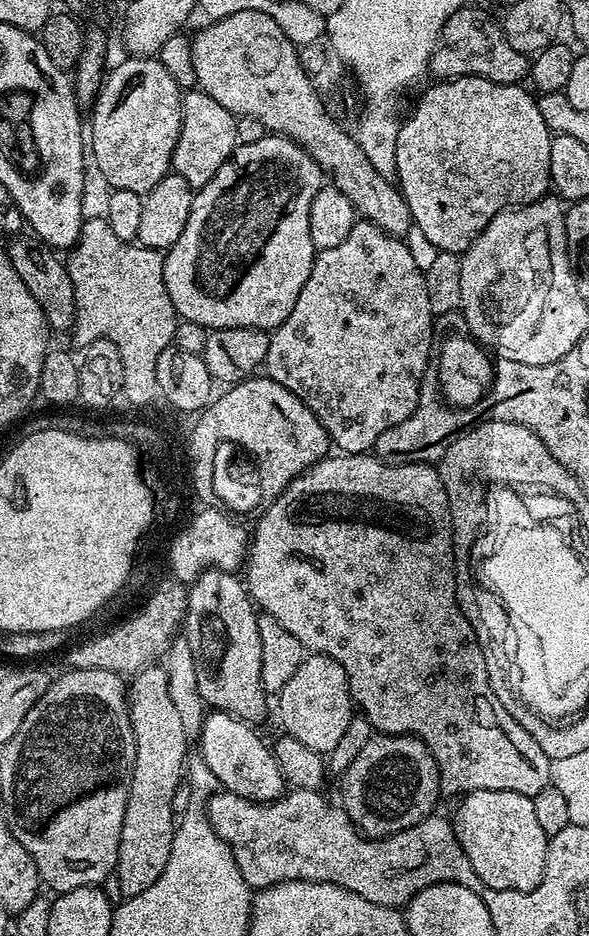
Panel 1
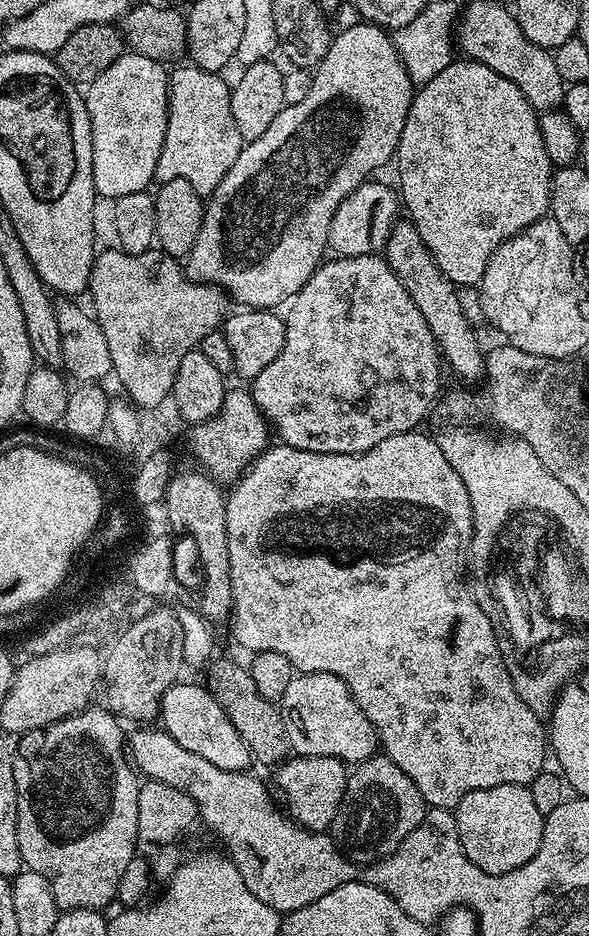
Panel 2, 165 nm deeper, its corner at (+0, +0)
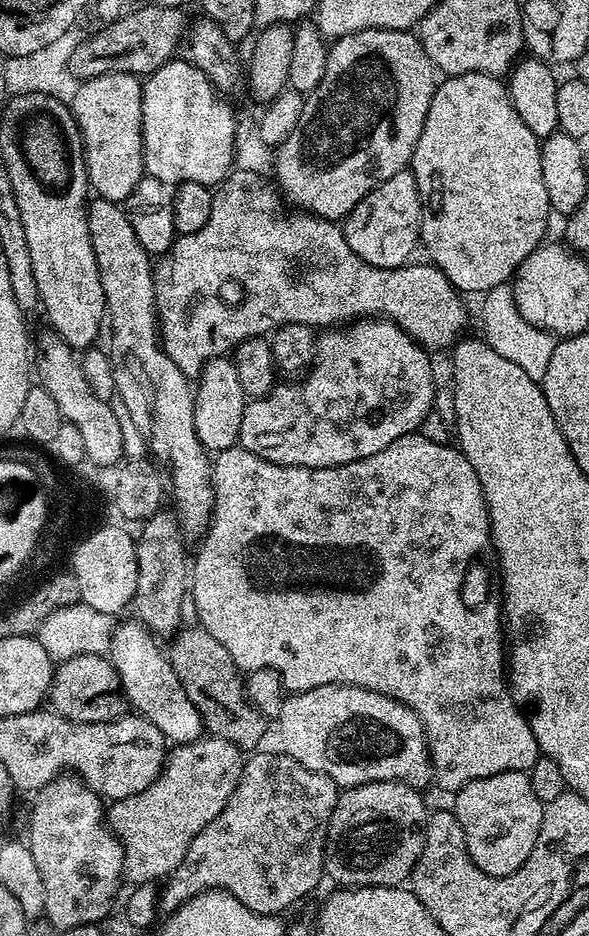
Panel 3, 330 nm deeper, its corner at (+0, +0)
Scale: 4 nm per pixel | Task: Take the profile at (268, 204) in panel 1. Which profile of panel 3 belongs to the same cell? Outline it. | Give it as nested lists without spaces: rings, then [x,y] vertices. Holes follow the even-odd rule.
[[[375,28],[374,30],[362,30],[349,36],[343,36],[335,41],[327,49],[328,61],[326,62],[325,76],[317,84],[317,88],[307,93],[304,109],[300,115],[300,121],[294,126],[294,130],[275,149],[276,152],[276,176],[275,183],[282,193],[283,199],[289,205],[297,209],[310,212],[314,216],[321,216],[324,220],[343,221],[344,217],[370,194],[372,188],[377,188],[386,178],[394,178],[394,174],[405,171],[411,165],[414,146],[418,146],[418,134],[422,134],[422,126],[426,122],[426,110],[430,110],[430,102],[436,93],[438,73],[432,67],[430,58],[426,58],[426,50],[420,44],[420,37],[412,30],[386,30]]]

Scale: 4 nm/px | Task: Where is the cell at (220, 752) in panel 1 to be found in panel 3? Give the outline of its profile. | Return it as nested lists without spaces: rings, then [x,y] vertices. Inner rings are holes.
[[[129,618],[125,624],[117,623],[113,630],[110,659],[116,667],[120,687],[124,689],[124,698],[132,704],[137,713],[145,716],[164,736],[165,741],[173,745],[189,744],[201,739],[205,731],[202,718],[190,702],[178,674],[174,674],[172,663],[168,661],[165,649],[159,648],[157,637],[149,632],[143,624]]]

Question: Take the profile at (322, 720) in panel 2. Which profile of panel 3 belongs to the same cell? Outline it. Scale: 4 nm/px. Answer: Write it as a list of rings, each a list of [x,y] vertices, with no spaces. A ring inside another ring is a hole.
[[[353,684],[318,686],[314,690],[291,693],[284,701],[278,723],[286,755],[302,762],[306,770],[318,770],[318,774],[326,774],[326,778],[335,782],[337,789],[357,788],[383,780],[402,780],[417,790],[424,790],[428,783],[433,783],[432,758],[428,755],[428,739],[422,722],[414,710],[392,696]]]

